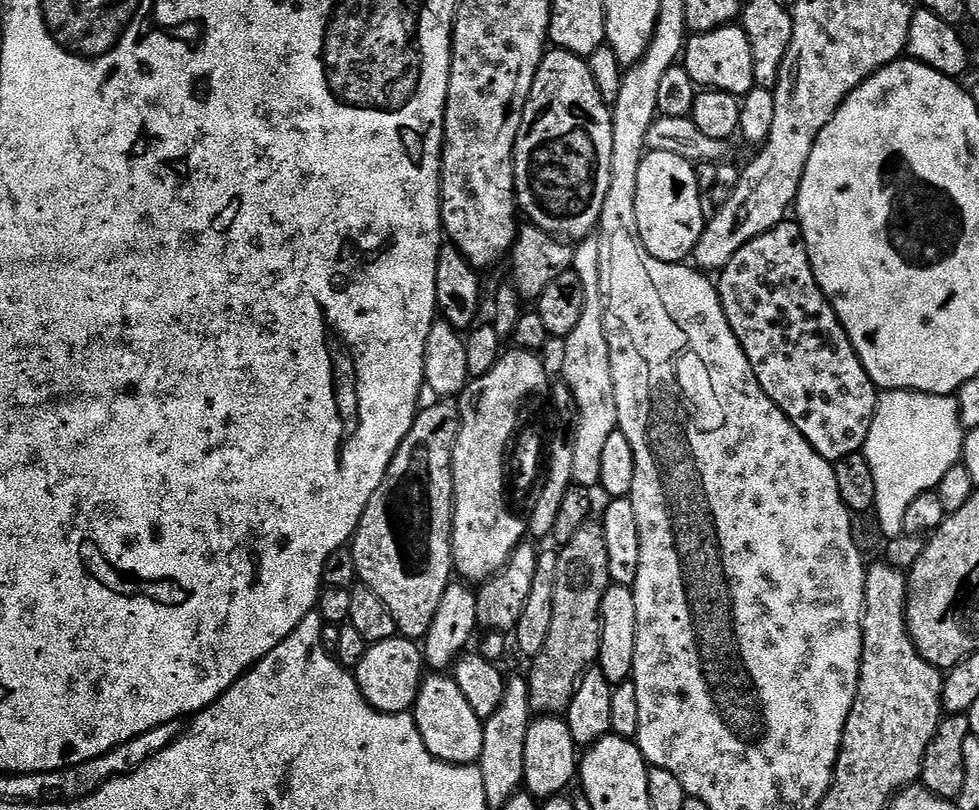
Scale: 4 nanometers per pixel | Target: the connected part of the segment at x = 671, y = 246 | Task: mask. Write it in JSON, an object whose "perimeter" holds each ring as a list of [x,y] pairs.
{"perimeter":[[[649,151],[645,155],[638,170],[636,231],[654,258],[679,264],[695,253],[698,238],[702,238],[706,227],[706,212],[704,216],[704,204],[700,196],[702,189],[698,186],[692,162],[672,153]]]}

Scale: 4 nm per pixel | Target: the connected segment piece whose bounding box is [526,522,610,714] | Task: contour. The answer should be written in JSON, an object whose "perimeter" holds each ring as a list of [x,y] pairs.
{"perimeter":[[[589,522],[570,538],[558,552],[558,570],[554,582],[554,619],[550,622],[550,634],[546,637],[546,646],[531,661],[532,673],[527,673],[529,688],[529,704],[536,714],[567,713],[570,702],[576,693],[576,685],[580,683],[584,673],[593,667],[600,658],[600,611],[602,598],[610,586],[610,562],[606,558],[606,534],[600,522]]]}

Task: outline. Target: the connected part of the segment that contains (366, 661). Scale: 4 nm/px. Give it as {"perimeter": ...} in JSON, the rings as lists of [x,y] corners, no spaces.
{"perimeter":[[[399,634],[386,638],[385,641],[369,643],[365,654],[362,655],[362,660],[358,662],[354,669],[354,675],[356,677],[356,685],[359,686],[360,692],[372,708],[377,708],[379,712],[385,712],[386,714],[408,712],[416,703],[421,683],[426,675],[426,665],[421,645],[417,641],[407,640]]]}

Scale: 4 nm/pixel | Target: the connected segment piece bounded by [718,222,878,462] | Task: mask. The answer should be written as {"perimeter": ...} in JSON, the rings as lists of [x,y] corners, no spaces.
{"perimeter":[[[785,222],[779,224],[766,234],[746,242],[746,246],[742,246],[742,250],[738,250],[738,254],[734,254],[734,258],[730,258],[728,265],[720,269],[718,273],[718,291],[722,302],[722,310],[730,322],[730,330],[734,330],[734,334],[742,346],[742,350],[746,354],[746,358],[750,362],[750,366],[754,370],[762,390],[766,390],[766,394],[778,405],[782,410],[782,414],[786,414],[786,418],[790,418],[790,422],[800,431],[802,438],[806,438],[806,442],[810,442],[812,449],[818,454],[822,454],[822,458],[833,462],[861,451],[868,440],[870,426],[874,422],[878,389],[876,383],[866,374],[866,370],[862,366],[862,362],[858,358],[858,354],[854,350],[846,330],[840,325],[836,311],[832,309],[831,302],[828,301],[828,297],[824,295],[823,290],[820,289],[818,282],[814,278],[814,270],[810,266],[810,258],[804,245],[804,236],[800,232],[799,223]]]}

